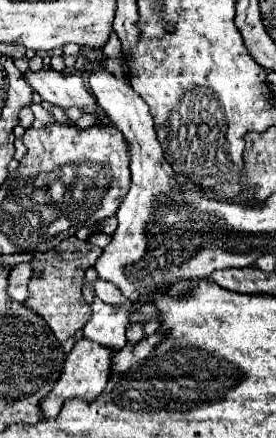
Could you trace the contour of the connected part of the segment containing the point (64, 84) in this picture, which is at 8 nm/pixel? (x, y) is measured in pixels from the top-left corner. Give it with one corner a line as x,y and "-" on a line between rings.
47,66
37,72
27,70
25,80
29,82
29,86
35,92
41,94
43,102
59,106
63,110
77,106
89,114
97,114
97,112
103,114
103,110
97,106
95,98
87,92
81,74
63,74
63,72
53,70
51,66

